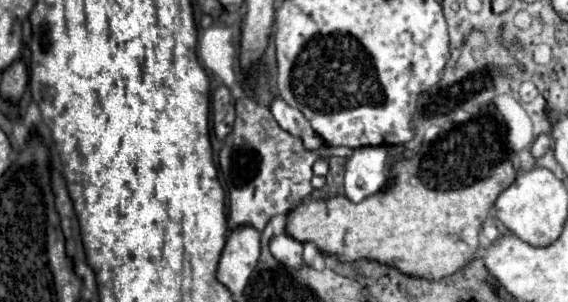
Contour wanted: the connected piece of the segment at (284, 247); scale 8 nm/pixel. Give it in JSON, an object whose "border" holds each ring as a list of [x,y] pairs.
{"border":[[[286,233],[272,239],[270,253],[276,257],[276,261],[280,261],[282,265],[288,265],[290,269],[300,269],[300,265],[304,265],[304,261],[302,261],[302,245],[296,239],[288,237]]]}

